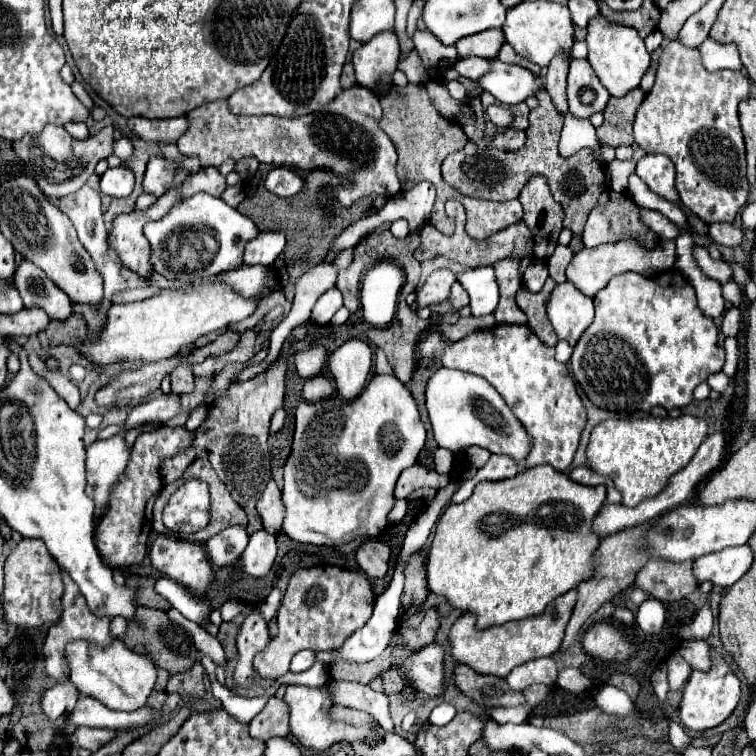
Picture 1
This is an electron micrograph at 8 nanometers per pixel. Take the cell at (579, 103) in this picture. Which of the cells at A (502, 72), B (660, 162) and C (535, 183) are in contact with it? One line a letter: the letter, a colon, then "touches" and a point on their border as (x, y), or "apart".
A: apart
B: apart
C: apart

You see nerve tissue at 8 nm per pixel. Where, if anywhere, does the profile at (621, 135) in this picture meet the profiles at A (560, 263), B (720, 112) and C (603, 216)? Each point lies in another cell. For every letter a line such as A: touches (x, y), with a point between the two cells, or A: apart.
A: apart
B: touches (634, 118)
C: apart

